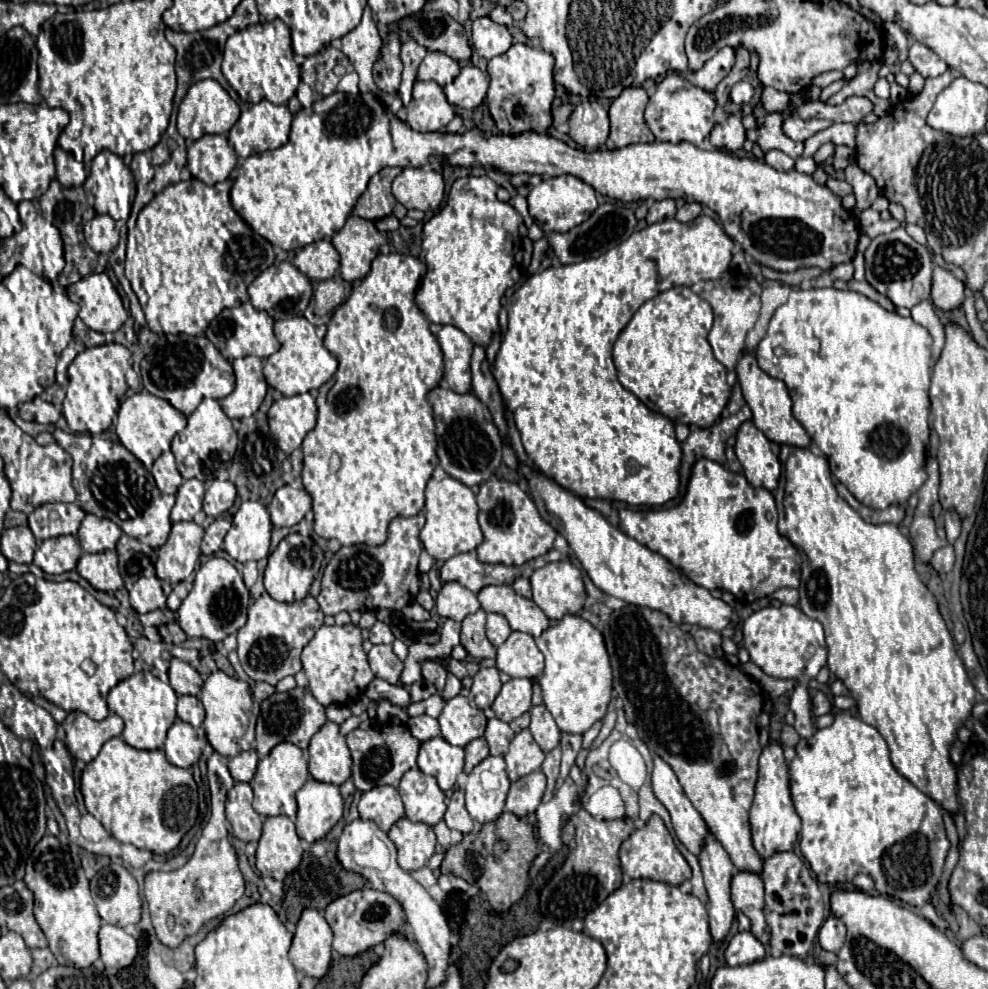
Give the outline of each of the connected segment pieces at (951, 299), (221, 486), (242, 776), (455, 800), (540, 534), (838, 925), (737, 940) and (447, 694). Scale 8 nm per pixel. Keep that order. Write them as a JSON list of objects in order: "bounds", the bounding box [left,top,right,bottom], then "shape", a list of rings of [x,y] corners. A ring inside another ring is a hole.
[{"bounds":[932,266,964,310],"shape":[[[936,266],[932,274],[932,300],[942,310],[954,310],[964,302],[964,284],[946,268]]]},{"bounds":[204,480,236,518],"shape":[[[214,480],[208,488],[206,488],[206,496],[204,496],[204,512],[212,518],[224,514],[236,498],[236,486],[228,480]]]},{"bounds":[228,750,258,782],"shape":[[[256,750],[240,752],[238,756],[228,760],[228,770],[236,782],[250,782],[256,772],[256,766],[258,766]]]},{"bounds":[444,790,474,834],"shape":[[[456,790],[452,794],[452,798],[448,800],[448,810],[444,814],[444,822],[448,824],[448,828],[460,830],[462,834],[468,834],[474,830],[474,820],[470,818],[466,806],[464,806],[464,790]]]},{"bounds":[476,476,556,566],"shape":[[[492,476],[480,486],[476,502],[480,508],[478,520],[484,534],[484,542],[476,548],[480,562],[520,566],[532,558],[546,554],[552,548],[556,530],[546,520],[542,520],[534,500],[516,482]]]},{"bounds":[818,916,846,952],"shape":[[[828,916],[824,920],[824,924],[820,926],[820,932],[818,932],[818,942],[824,950],[830,950],[830,952],[838,952],[842,948],[846,940],[846,926],[840,918],[836,916]]]},{"bounds":[724,932,764,966],"shape":[[[750,932],[732,936],[724,948],[724,960],[728,966],[744,966],[754,960],[762,960],[764,956],[764,946]]]},{"bounds":[440,672,462,700],"shape":[[[447,672],[446,678],[446,686],[444,686],[444,690],[440,692],[442,694],[442,698],[444,700],[450,700],[450,698],[454,698],[456,694],[460,694],[460,688],[462,688],[462,684],[460,684],[460,680],[454,676],[454,674]]]}]

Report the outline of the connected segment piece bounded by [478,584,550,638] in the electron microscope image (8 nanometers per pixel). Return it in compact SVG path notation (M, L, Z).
M508 584L484 586L478 592L478 602L486 612L502 614L510 622L512 630L532 634L534 638L538 638L550 626L546 614L532 600L518 596Z

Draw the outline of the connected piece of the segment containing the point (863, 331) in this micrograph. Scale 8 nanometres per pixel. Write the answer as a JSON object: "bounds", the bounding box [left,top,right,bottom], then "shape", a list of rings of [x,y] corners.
{"bounds":[756,288,932,510],"shape":[[[792,288],[788,302],[782,304],[774,316],[770,318],[766,336],[760,340],[756,348],[756,360],[758,366],[772,378],[778,378],[786,384],[790,398],[792,398],[792,414],[794,418],[806,428],[810,434],[812,442],[822,450],[830,464],[832,476],[842,482],[854,496],[860,500],[864,506],[882,510],[892,504],[896,506],[906,506],[908,498],[924,484],[926,480],[926,450],[928,450],[928,436],[930,436],[930,424],[928,424],[928,414],[930,414],[930,400],[928,400],[928,388],[930,388],[930,372],[932,372],[932,336],[930,332],[916,324],[912,318],[904,318],[898,312],[884,310],[878,302],[860,296],[858,292],[852,290],[836,290],[836,288]]]}

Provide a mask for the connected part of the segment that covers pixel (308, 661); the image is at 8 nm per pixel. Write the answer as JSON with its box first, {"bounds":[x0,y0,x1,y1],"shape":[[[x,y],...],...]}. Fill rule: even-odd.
{"bounds":[302,624,374,706],"shape":[[[354,624],[320,626],[314,638],[302,650],[302,670],[310,680],[312,694],[322,706],[330,706],[334,702],[338,704],[354,702],[374,680],[366,652],[362,650],[360,628]]]}

